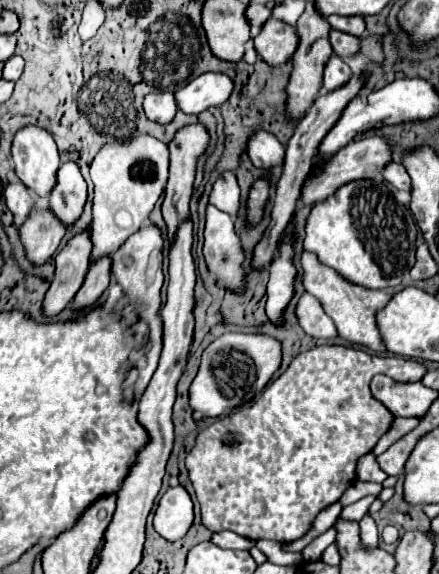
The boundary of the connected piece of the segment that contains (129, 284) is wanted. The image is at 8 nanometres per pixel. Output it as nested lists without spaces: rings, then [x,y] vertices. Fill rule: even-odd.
[[[146,224],[142,226],[138,232],[132,234],[132,238],[128,238],[114,254],[112,254],[112,276],[116,278],[116,282],[124,288],[124,296],[128,296],[130,304],[136,306],[136,300],[140,300],[142,304],[136,306],[138,314],[148,322],[150,326],[150,338],[152,338],[152,350],[148,352],[148,364],[146,368],[140,372],[134,388],[136,394],[142,394],[158,366],[160,360],[160,352],[162,352],[162,320],[160,320],[160,310],[162,310],[162,300],[160,300],[160,288],[164,284],[164,274],[162,274],[162,248],[164,248],[164,240],[162,240],[162,232],[156,224]]]

